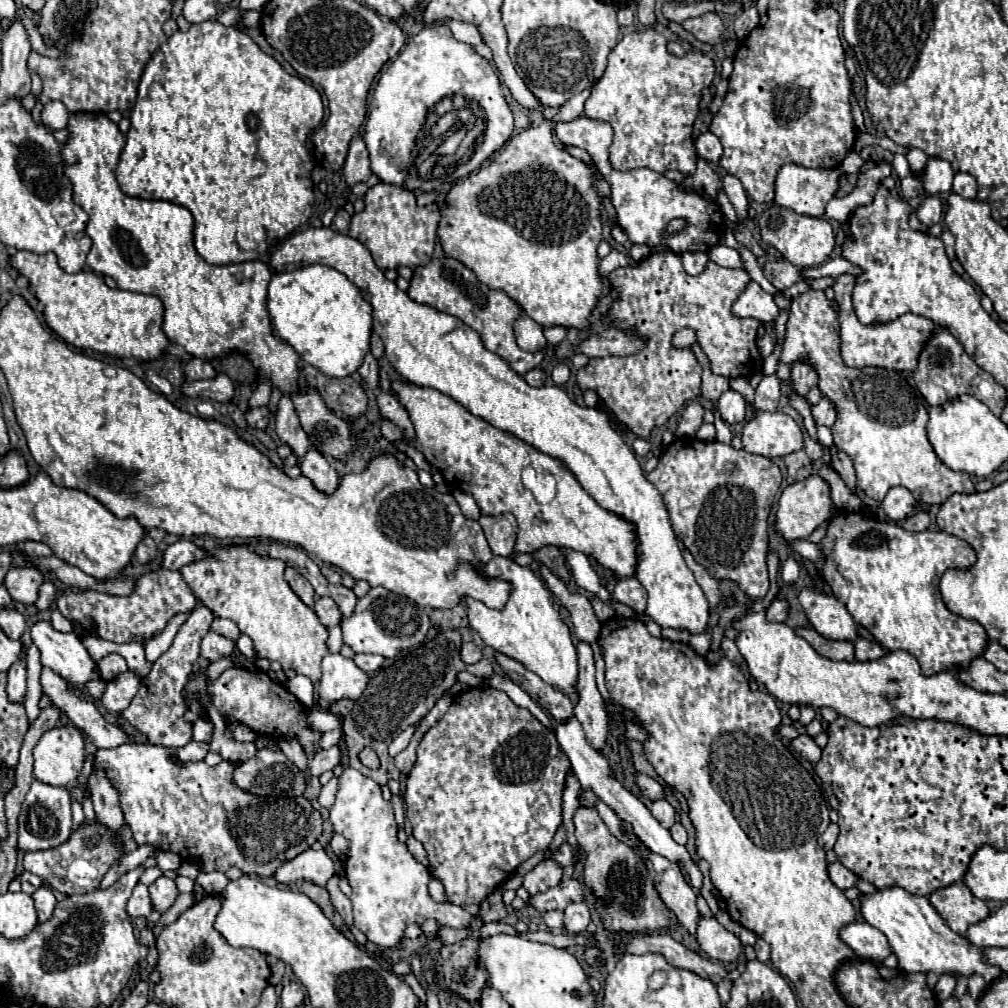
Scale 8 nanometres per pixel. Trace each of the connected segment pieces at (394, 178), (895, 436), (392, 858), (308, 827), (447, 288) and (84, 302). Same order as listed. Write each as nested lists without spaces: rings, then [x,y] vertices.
[[[428,25],[406,43],[404,51],[390,63],[374,87],[368,121],[364,125],[364,141],[370,151],[372,173],[378,175],[380,181],[396,183],[412,191],[425,187],[421,179],[420,183],[414,184],[413,180],[406,180],[408,165],[412,161],[412,145],[416,143],[416,135],[424,125],[428,109],[440,99],[454,97],[456,93],[474,99],[484,110],[490,127],[490,131],[484,131],[482,145],[472,155],[472,161],[464,165],[464,175],[468,175],[510,139],[514,129],[512,111],[504,99],[500,79],[492,65],[480,57],[472,45],[456,41],[448,25]]]
[[[810,289],[808,293],[796,295],[792,299],[790,317],[786,323],[786,337],[782,343],[780,361],[786,365],[792,365],[796,361],[804,361],[814,367],[818,373],[818,389],[822,391],[822,397],[834,403],[838,411],[838,419],[832,425],[834,445],[850,455],[856,471],[856,485],[860,491],[864,491],[868,497],[882,501],[890,487],[902,485],[912,491],[912,495],[918,501],[924,501],[928,505],[942,505],[950,495],[954,493],[972,493],[974,483],[968,473],[956,473],[948,469],[934,453],[928,437],[926,437],[926,423],[928,413],[924,399],[918,395],[914,387],[908,385],[908,381],[898,371],[888,371],[880,367],[864,367],[864,369],[850,369],[844,365],[840,357],[840,337],[838,337],[838,313],[834,311],[834,301],[830,301],[824,291]]]
[[[346,767],[344,773],[338,777],[338,789],[336,789],[336,799],[334,805],[330,807],[330,821],[336,833],[344,835],[348,839],[348,859],[344,863],[344,871],[346,877],[352,885],[352,907],[354,907],[354,925],[368,937],[368,941],[390,949],[396,947],[398,941],[404,937],[404,929],[408,923],[418,923],[422,925],[426,919],[442,919],[444,911],[440,909],[450,909],[450,927],[454,929],[468,929],[472,915],[454,905],[454,903],[436,903],[430,893],[428,893],[428,879],[430,873],[428,869],[416,861],[416,857],[412,857],[412,853],[408,851],[406,843],[400,843],[396,837],[398,825],[394,819],[394,809],[392,805],[382,797],[380,785],[368,777],[364,777],[360,771]]]
[[[126,743],[116,749],[98,749],[94,757],[94,769],[102,769],[118,791],[120,809],[124,821],[132,827],[132,837],[136,845],[150,845],[156,851],[172,851],[184,859],[198,859],[202,871],[226,871],[228,867],[238,867],[246,875],[272,877],[274,871],[306,851],[322,833],[320,813],[312,807],[306,797],[292,799],[274,799],[274,797],[256,797],[232,783],[234,763],[222,761],[214,767],[208,767],[204,761],[176,765],[170,755],[174,749],[158,745],[138,745]]]
[[[438,257],[438,259],[430,259],[430,263],[420,265],[414,269],[414,275],[410,279],[410,287],[408,287],[408,295],[424,305],[430,305],[438,311],[450,313],[454,317],[458,317],[460,321],[464,321],[468,327],[472,327],[484,347],[492,353],[496,353],[498,357],[502,357],[504,361],[508,361],[508,365],[518,373],[524,375],[526,371],[534,369],[542,357],[544,351],[536,351],[536,353],[528,353],[522,351],[516,345],[516,337],[512,331],[512,323],[514,319],[520,315],[520,307],[516,301],[512,301],[504,291],[492,291],[488,289],[484,283],[478,281],[478,277],[458,259],[452,257]]]
[[[16,251],[10,263],[30,281],[30,285],[34,285],[36,297],[46,307],[46,325],[66,343],[78,349],[94,349],[98,353],[136,357],[142,361],[158,359],[170,345],[162,331],[164,303],[156,295],[110,289],[102,277],[92,271],[80,271],[74,275],[64,273],[54,253],[38,255],[30,251]]]

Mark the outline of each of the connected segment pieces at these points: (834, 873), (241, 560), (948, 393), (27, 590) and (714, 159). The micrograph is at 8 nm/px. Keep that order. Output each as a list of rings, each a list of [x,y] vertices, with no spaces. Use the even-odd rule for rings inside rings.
[[[832,863],[830,867],[828,867],[828,873],[830,873],[830,879],[832,879],[832,883],[836,885],[836,887],[840,887],[842,891],[844,889],[850,889],[850,887],[854,887],[856,885],[856,881],[858,881],[858,877],[850,871],[850,869],[846,869],[842,863]]]
[[[248,547],[212,549],[214,557],[194,561],[180,569],[198,601],[214,611],[216,617],[232,619],[246,633],[258,657],[278,661],[282,669],[294,669],[300,675],[320,681],[320,661],[328,655],[328,629],[318,621],[314,609],[304,605],[300,597],[284,581],[284,561],[260,557]]]
[[[938,327],[938,331],[924,345],[918,359],[918,367],[914,371],[914,381],[930,405],[942,405],[944,401],[960,397],[964,393],[986,403],[996,417],[1000,417],[1002,407],[1006,405],[1006,389],[1002,385],[996,385],[994,377],[984,369],[980,369],[974,363],[974,359],[964,353],[964,347],[958,343],[956,337],[948,333],[948,329]],[[980,387],[986,387],[986,389],[980,389]]]
[[[12,567],[4,579],[4,587],[16,603],[30,605],[38,599],[38,589],[44,583],[44,575],[34,567]]]
[[[702,133],[696,141],[696,151],[702,159],[710,161],[710,163],[718,163],[722,157],[722,143],[714,133]]]

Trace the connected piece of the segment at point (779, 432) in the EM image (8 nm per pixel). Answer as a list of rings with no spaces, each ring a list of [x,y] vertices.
[[[752,411],[752,417],[744,423],[742,429],[742,445],[752,455],[762,457],[784,457],[788,453],[800,451],[802,431],[792,417],[782,411]]]

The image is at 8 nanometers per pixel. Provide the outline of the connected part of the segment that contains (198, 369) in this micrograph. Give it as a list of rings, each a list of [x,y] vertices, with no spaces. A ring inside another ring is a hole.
[[[194,357],[194,359],[190,359],[186,363],[184,373],[186,373],[188,379],[194,379],[194,381],[196,379],[212,379],[212,377],[216,377],[216,369],[210,365],[210,361],[198,359],[198,357]]]

